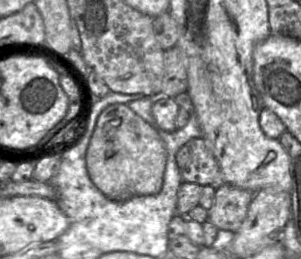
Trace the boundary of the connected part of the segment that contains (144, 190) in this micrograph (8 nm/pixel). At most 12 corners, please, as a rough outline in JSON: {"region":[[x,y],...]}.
{"region":[[127,104],[99,115],[86,152],[112,201],[156,195],[167,149]]}

